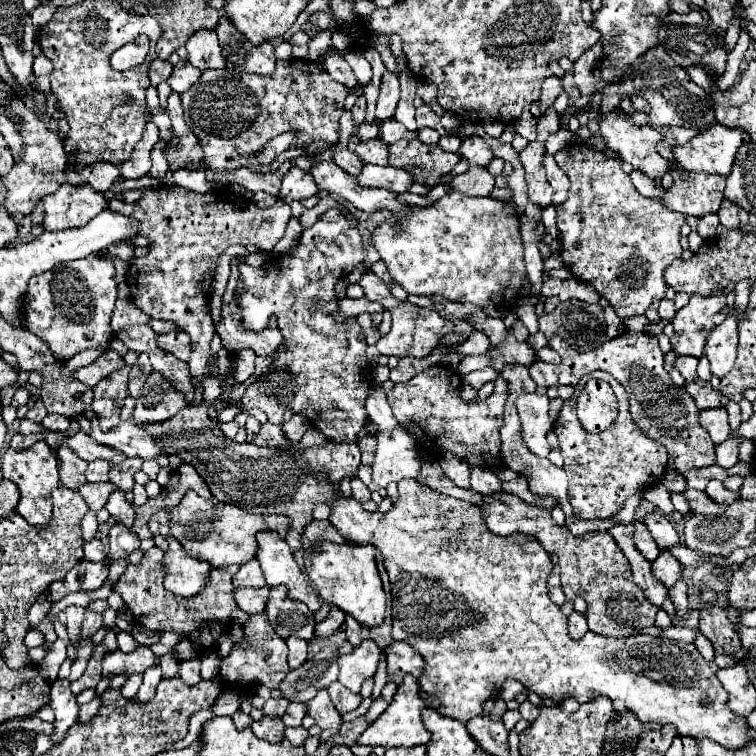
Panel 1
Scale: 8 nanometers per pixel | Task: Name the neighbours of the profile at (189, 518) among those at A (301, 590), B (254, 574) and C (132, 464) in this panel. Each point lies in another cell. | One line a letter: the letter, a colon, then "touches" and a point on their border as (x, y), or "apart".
A: touches (263, 531)
B: touches (247, 561)
C: apart

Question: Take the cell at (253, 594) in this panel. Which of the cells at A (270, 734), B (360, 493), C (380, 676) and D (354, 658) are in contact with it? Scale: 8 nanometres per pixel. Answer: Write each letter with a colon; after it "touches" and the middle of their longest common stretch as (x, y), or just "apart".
A: apart
B: apart
C: apart
D: apart

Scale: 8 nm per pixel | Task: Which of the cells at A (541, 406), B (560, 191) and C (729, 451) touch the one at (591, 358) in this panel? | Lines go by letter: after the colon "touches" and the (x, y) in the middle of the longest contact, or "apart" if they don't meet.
A: apart
B: apart
C: touches (714, 455)

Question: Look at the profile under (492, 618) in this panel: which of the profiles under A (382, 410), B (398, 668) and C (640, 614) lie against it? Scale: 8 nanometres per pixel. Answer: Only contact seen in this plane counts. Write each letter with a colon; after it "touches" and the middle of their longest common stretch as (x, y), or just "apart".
A: touches (406, 478)
B: touches (416, 651)
C: touches (513, 533)

